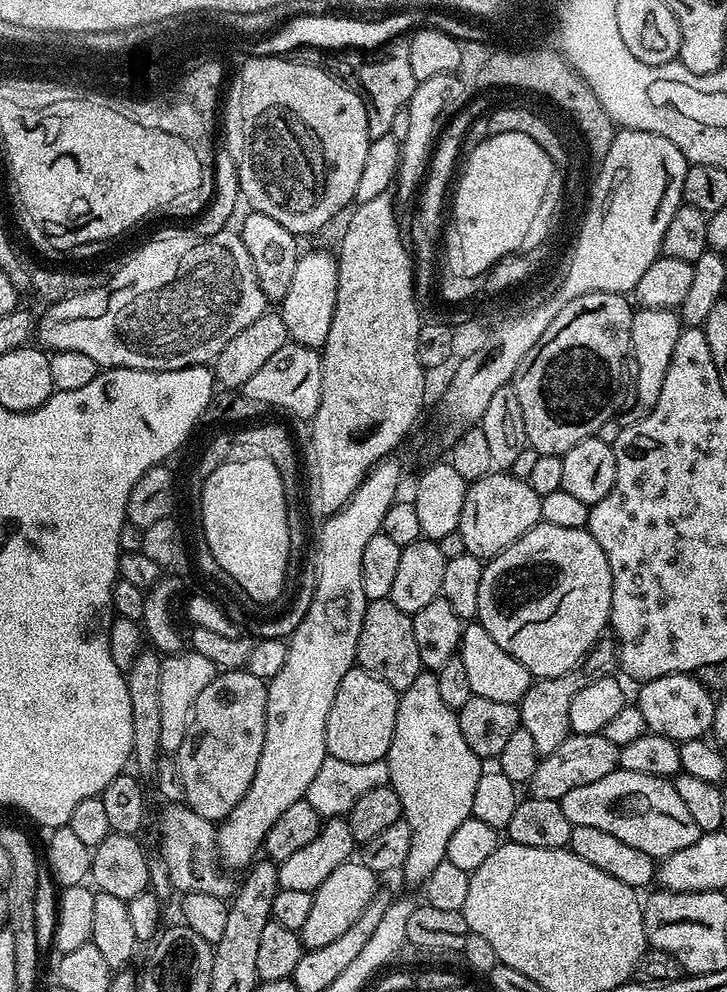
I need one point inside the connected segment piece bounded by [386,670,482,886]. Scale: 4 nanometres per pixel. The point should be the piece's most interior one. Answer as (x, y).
(434, 773)

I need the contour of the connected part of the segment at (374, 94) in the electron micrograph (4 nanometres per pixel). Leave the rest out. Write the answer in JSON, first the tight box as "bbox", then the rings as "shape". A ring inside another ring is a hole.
{"bbox":[330,38,418,140],"shape":[[[404,38],[389,40],[387,44],[371,51],[371,55],[365,55],[357,50],[337,52],[331,57],[331,60],[330,71],[336,79],[341,80],[344,76],[352,78],[352,74],[362,74],[362,80],[368,86],[366,98],[370,103],[366,107],[366,114],[372,115],[368,121],[369,137],[377,140],[389,135],[393,131],[392,123],[395,120],[397,123],[401,119],[418,83],[414,78],[414,70],[410,67],[408,40]],[[366,58],[370,58],[370,64],[364,64]]]}

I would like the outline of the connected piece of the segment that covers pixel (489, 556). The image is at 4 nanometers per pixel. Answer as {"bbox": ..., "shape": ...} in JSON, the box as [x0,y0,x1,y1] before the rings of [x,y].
{"bbox":[459,470,541,561],"shape":[[[493,470],[487,476],[471,481],[466,490],[466,502],[462,502],[462,518],[459,531],[462,534],[464,551],[482,561],[493,560],[506,550],[522,534],[535,524],[541,523],[540,498],[527,479],[520,480],[508,470]]]}

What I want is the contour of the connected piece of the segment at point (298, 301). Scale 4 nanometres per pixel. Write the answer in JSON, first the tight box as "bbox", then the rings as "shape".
{"bbox":[278,252,338,349],"shape":[[[307,252],[301,255],[298,266],[294,266],[294,278],[286,298],[279,301],[278,311],[282,322],[286,322],[289,341],[293,344],[323,349],[326,334],[330,334],[330,322],[334,318],[334,302],[338,294],[338,266],[336,256],[328,252]]]}

